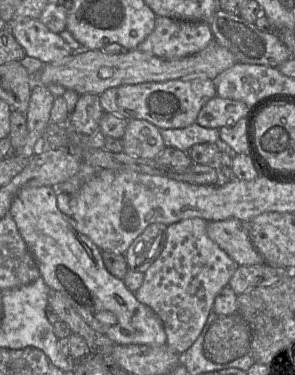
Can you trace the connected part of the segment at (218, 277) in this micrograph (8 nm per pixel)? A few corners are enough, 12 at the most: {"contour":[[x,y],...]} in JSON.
{"contour":[[189,218],[166,228],[136,299],[182,355],[238,265]]}

